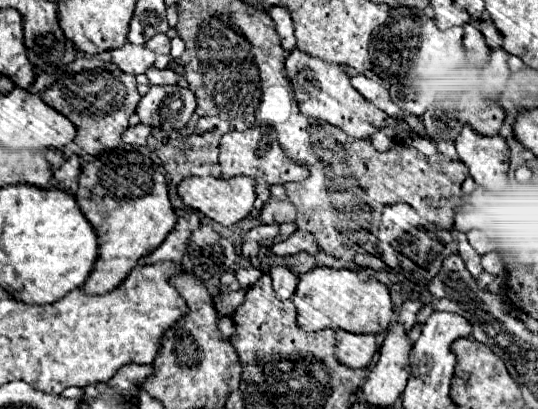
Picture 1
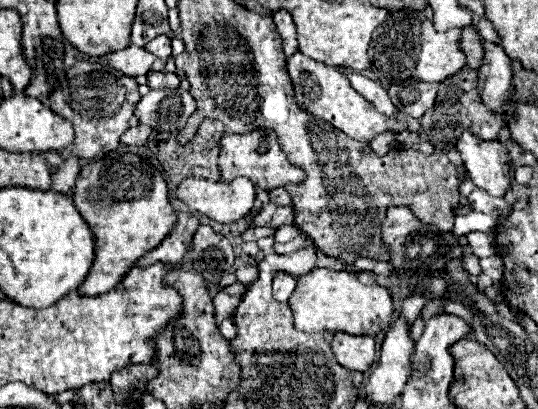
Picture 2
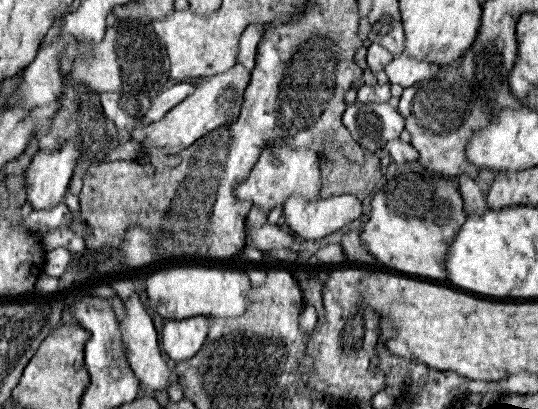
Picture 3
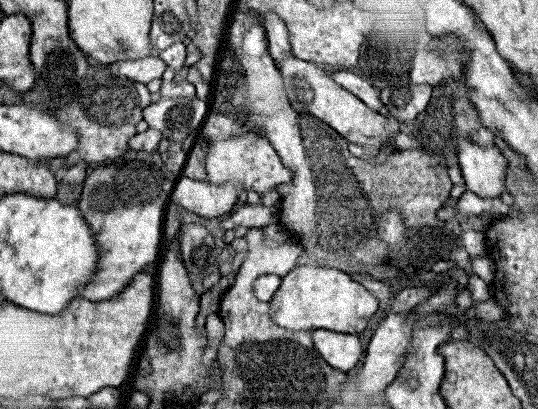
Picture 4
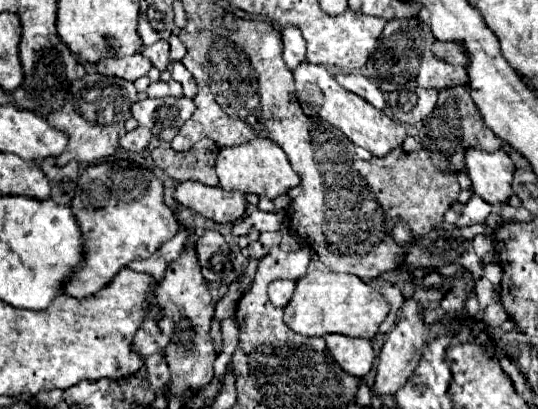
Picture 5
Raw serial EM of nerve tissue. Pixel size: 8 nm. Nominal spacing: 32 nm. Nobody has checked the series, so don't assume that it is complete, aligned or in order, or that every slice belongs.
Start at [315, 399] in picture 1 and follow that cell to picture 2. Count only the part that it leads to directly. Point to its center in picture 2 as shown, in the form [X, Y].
[284, 402]

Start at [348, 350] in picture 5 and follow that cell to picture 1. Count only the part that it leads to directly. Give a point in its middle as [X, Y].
[355, 351]

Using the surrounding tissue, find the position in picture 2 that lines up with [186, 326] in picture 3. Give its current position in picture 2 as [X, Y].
[351, 342]

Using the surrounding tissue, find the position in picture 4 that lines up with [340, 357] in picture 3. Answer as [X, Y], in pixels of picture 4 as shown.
[182, 360]

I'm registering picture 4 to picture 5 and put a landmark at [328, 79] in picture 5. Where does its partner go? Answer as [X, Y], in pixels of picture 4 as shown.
[318, 76]

